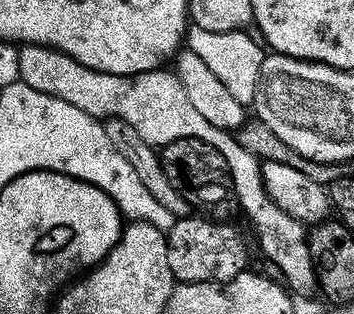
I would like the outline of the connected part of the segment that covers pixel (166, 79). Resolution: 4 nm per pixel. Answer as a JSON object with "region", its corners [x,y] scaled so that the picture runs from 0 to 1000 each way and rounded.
{"region":[[[65,143],[54,156],[54,188],[54,255],[93,277],[93,290],[184,315],[184,328],[229,341],[229,354],[240,354],[254,373],[350,382],[421,462],[458,468],[500,443],[537,436],[590,455],[590,468],[610,475],[636,506],[653,567],[664,573],[675,662],[689,682],[698,675],[732,748],[732,780],[743,790],[746,812],[788,854],[785,879],[805,898],[808,917],[825,936],[847,933],[856,946],[893,930],[890,857],[879,844],[867,783],[870,732],[862,717],[771,640],[743,580],[734,506],[681,462],[672,433],[655,430],[644,414],[602,404],[602,392],[582,385],[545,344],[534,303],[523,303],[523,277],[511,277],[492,229],[446,217],[418,232],[379,232],[373,245],[288,232],[218,201],[218,188],[158,156],[141,156],[133,143]]]}

